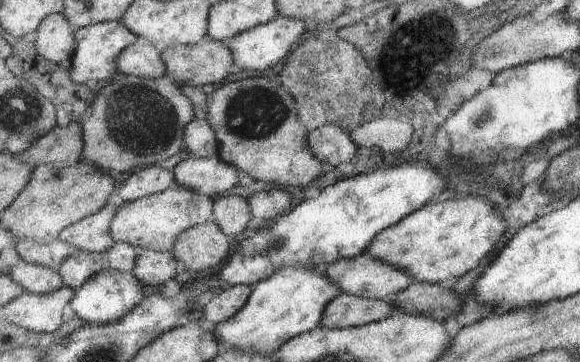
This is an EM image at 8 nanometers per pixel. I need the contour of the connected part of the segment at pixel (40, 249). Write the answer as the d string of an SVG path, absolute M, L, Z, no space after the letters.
M30 238L21 240L16 246L21 259L57 271L72 254L72 246L58 239L50 244L42 244Z

